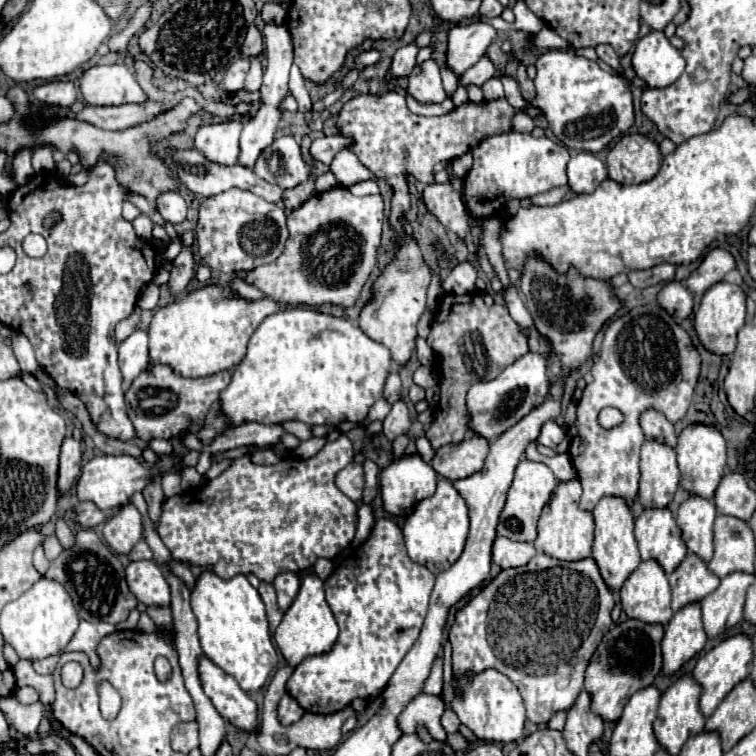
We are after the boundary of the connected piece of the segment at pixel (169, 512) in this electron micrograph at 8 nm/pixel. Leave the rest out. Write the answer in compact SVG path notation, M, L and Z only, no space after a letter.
M340 434L340 438L334 442L326 442L324 448L308 460L290 458L272 466L256 466L248 456L236 458L226 472L210 480L206 486L164 500L158 520L158 534L172 552L174 560L212 568L222 578L232 578L236 574L256 574L260 580L272 582L280 572L308 570L318 558L334 560L344 548L350 546L356 534L358 504L344 496L334 484L336 472L350 462L352 446L344 434Z

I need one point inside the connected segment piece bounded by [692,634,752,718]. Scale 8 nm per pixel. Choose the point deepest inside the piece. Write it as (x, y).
(727, 664)

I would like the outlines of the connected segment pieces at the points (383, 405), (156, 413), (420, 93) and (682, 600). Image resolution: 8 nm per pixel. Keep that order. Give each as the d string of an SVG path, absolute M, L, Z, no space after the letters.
M382 396L382 398L378 398L378 402L372 406L372 410L370 410L370 414L366 416L366 420L364 422L360 422L358 426L366 426L366 424L370 424L372 420L384 420L386 418L386 414L390 412L390 408L392 408L392 404Z
M152 364L144 370L126 392L128 416L138 432L138 438L150 442L152 438L176 438L190 424L200 426L220 392L230 384L230 372L218 372L206 378L182 378L168 364Z
M434 60L416 64L412 76L408 76L408 92L420 102L442 102L446 98L440 70Z
M686 554L684 562L668 576L672 590L672 610L700 602L704 596L714 592L720 584L720 578L714 576L706 562L696 554Z

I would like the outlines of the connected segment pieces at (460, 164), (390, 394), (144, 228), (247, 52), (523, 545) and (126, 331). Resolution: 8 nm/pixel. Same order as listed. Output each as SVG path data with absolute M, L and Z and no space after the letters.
M466 152L464 156L456 158L456 160L452 162L452 166L454 166L454 174L458 174L460 178L464 178L464 176L466 176L466 172L470 170L470 166L472 166L472 154L470 154L470 152Z
M392 372L392 374L388 376L388 380L386 380L384 396L386 396L390 402L394 402L394 400L400 398L400 388L402 388L402 384L400 384L400 374L398 374L398 372Z
M140 214L140 216L132 222L132 226L134 226L136 236L140 236L142 240L152 240L152 228L154 228L154 224L152 224L152 220L150 220L146 214Z
M250 26L248 32L246 32L246 40L242 44L242 54L244 56L260 56L264 50L264 40L262 40L262 34L258 32L256 26Z
M498 536L492 544L492 560L500 568L514 568L524 566L534 558L536 548L530 542L514 542L504 536Z
M136 306L134 312L132 312L132 316L124 318L124 320L120 320L120 324L116 324L116 340L122 342L124 338L128 338L136 330L138 322L140 322L140 308Z

